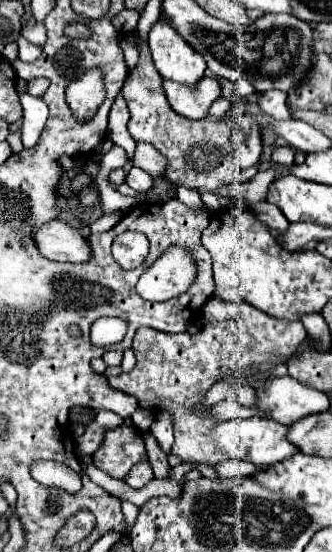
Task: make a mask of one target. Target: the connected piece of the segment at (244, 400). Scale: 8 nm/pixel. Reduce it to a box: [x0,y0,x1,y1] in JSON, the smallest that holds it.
[238,386,256,407]

